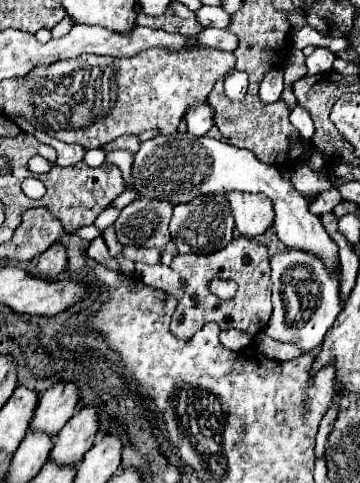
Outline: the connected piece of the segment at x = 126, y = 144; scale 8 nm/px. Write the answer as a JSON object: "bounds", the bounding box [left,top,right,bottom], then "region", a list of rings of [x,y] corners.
{"bounds":[101,135,139,153],"region":[[[125,135],[125,137],[119,137],[119,139],[115,139],[115,141],[111,141],[111,143],[107,143],[107,145],[103,145],[101,149],[105,151],[105,153],[109,153],[109,151],[115,151],[115,149],[123,149],[123,151],[131,151],[131,153],[137,153],[139,151],[139,137],[131,137],[131,135]]]}

